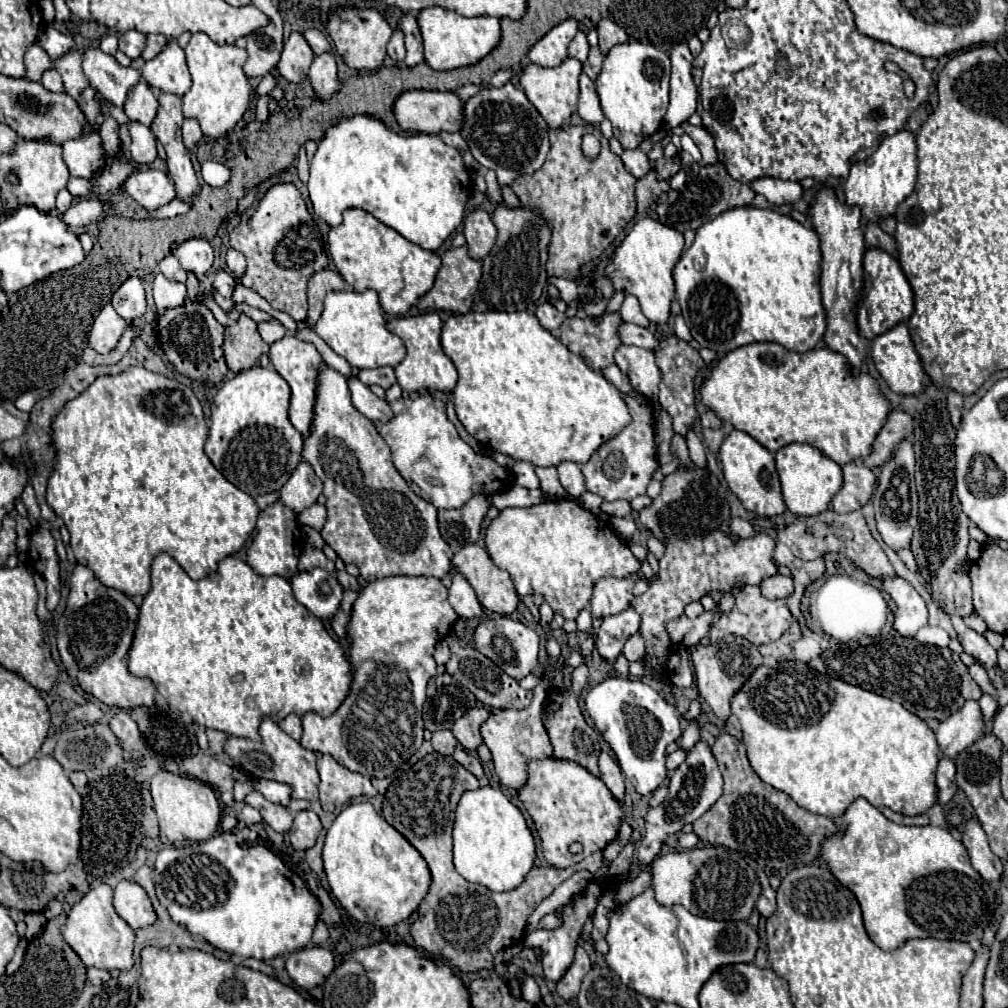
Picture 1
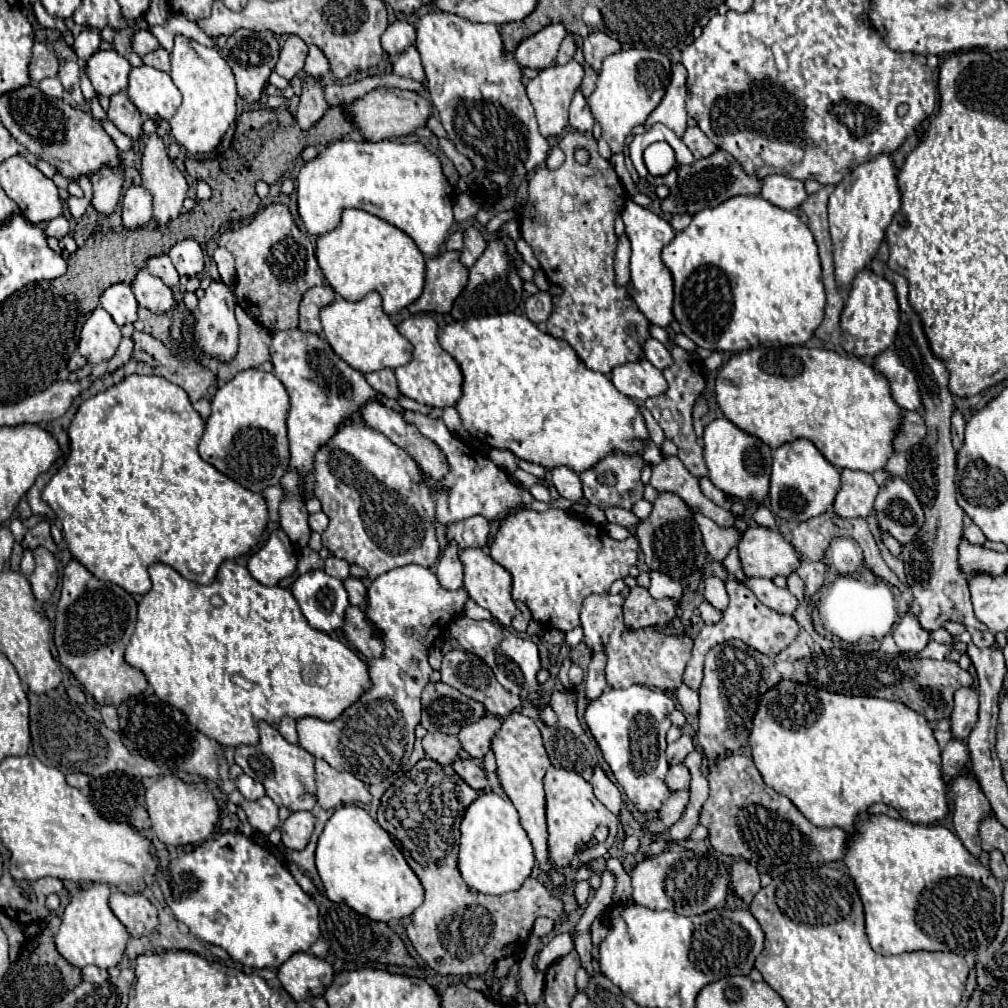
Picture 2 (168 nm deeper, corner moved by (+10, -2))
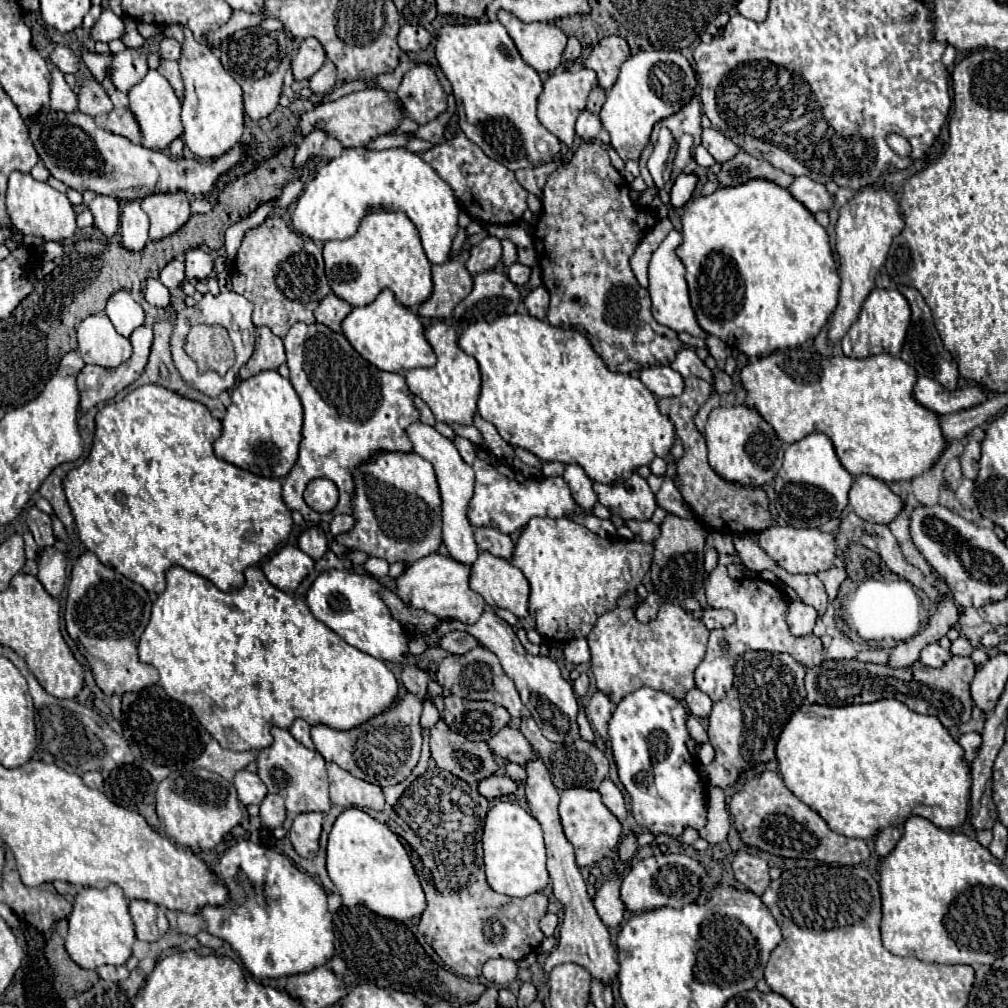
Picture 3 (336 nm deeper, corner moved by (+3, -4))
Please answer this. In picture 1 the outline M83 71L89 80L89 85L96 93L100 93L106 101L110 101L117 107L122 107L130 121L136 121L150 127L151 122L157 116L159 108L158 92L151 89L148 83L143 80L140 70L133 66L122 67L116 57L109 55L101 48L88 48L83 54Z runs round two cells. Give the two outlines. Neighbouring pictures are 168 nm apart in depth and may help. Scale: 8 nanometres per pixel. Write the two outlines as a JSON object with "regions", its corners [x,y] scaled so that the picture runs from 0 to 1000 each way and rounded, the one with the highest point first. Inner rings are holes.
{"regions":[[[[100,48],[85,49],[81,66],[88,84],[116,106],[122,106],[128,88],[142,78],[139,69],[132,65],[121,66],[114,56]]],[[[141,78],[137,84],[128,88],[121,107],[129,120],[149,126],[158,107],[157,91]]]]}

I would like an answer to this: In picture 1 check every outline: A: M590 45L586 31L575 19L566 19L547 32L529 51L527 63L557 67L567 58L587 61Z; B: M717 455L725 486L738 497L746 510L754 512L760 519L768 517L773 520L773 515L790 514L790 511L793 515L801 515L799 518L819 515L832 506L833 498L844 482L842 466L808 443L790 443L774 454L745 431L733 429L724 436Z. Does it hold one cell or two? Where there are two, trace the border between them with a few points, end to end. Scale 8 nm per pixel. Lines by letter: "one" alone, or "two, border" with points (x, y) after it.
A: two, border (582, 28), (568, 43), (568, 57)
B: two, border (775, 454), (776, 473), (787, 512)

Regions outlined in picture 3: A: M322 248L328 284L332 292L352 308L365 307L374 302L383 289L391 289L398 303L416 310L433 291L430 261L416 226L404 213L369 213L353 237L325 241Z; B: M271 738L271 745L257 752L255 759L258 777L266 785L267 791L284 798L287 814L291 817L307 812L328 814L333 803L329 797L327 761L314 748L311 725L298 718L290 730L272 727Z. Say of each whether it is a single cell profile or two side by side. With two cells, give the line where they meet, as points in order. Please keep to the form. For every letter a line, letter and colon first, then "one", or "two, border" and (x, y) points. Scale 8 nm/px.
A: one
B: two, border (289, 730), (297, 740), (314, 750)

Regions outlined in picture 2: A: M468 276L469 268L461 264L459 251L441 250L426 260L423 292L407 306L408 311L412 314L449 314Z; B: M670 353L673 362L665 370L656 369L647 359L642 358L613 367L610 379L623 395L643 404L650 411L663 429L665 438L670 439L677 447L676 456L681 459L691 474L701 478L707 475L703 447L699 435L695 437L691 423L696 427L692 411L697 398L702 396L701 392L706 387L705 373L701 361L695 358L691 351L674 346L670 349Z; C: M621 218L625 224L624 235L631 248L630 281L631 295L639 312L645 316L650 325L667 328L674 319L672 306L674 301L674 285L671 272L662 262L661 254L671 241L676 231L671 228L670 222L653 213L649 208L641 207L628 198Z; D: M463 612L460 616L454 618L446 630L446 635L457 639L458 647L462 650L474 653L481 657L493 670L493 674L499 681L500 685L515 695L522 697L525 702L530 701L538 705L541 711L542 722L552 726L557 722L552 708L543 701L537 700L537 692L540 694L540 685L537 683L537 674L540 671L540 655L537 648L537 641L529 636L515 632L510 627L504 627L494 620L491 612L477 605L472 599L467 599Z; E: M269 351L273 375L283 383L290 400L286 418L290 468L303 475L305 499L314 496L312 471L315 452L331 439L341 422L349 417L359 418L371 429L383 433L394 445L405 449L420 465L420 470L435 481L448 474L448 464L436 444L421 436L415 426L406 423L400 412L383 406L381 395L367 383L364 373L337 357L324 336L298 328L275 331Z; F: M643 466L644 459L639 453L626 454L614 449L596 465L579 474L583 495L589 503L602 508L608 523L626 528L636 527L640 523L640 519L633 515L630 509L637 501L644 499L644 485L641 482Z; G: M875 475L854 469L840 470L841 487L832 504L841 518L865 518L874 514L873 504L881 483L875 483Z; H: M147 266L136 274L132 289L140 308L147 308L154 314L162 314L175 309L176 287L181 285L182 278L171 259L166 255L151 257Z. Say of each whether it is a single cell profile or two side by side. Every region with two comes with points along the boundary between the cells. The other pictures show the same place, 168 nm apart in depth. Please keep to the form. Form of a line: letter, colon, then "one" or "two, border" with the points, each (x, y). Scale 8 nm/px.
A: one
B: two, border (662, 370), (667, 389), (663, 393), (651, 396), (641, 403)
C: one
D: two, border (461, 613), (476, 620), (493, 620)
E: two, border (379, 400), (365, 402), (357, 410), (358, 417)
F: two, border (602, 508), (620, 506), (629, 510)
G: one
H: two, border (146, 266), (153, 275), (174, 289)

